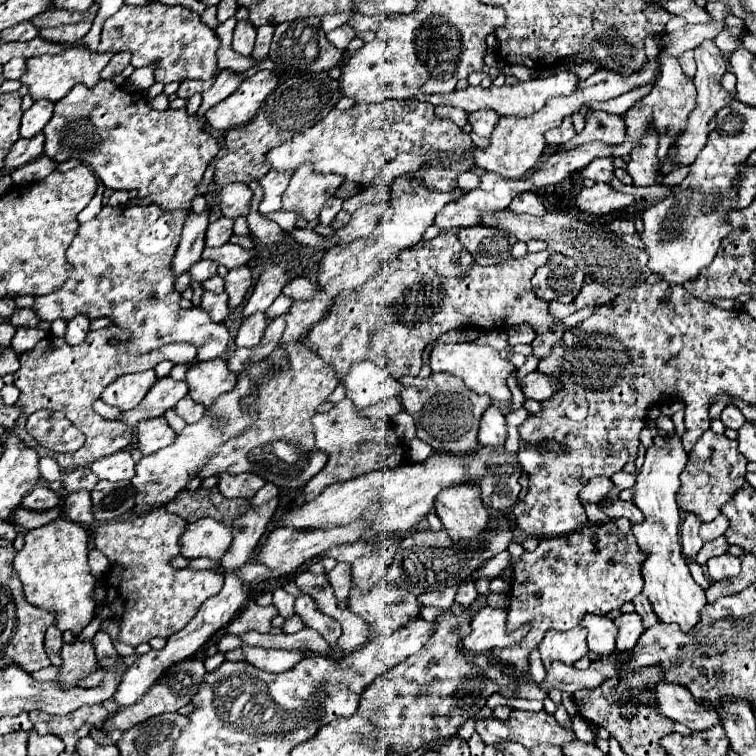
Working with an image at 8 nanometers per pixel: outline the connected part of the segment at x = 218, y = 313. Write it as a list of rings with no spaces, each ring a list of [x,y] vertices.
[[[203,291],[203,297],[201,297],[201,309],[205,309],[209,313],[209,317],[215,321],[215,323],[223,323],[229,315],[229,305],[227,305],[227,295],[221,293],[209,293],[209,291]]]

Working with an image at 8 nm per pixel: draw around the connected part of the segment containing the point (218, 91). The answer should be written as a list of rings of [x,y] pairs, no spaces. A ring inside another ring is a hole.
[[[225,69],[225,71],[221,71],[221,73],[217,75],[213,87],[203,93],[203,103],[201,103],[199,111],[197,111],[201,129],[205,129],[205,123],[207,123],[207,121],[205,121],[205,113],[207,113],[211,107],[215,107],[217,103],[221,103],[225,97],[229,97],[229,95],[241,85],[241,81],[243,81],[243,79],[241,79],[239,75],[235,75],[231,69]]]

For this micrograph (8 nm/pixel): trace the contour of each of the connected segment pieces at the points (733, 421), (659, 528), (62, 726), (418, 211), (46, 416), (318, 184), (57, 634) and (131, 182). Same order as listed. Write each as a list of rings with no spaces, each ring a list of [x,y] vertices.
[[[727,405],[721,413],[721,421],[725,427],[731,427],[731,429],[739,429],[743,423],[745,423],[745,417],[743,413],[735,407],[735,405]]]
[[[669,437],[663,449],[651,445],[645,455],[641,473],[637,475],[633,487],[633,503],[645,513],[645,521],[633,525],[633,534],[637,539],[645,561],[641,563],[641,573],[645,579],[643,593],[651,599],[653,611],[659,621],[679,623],[683,631],[689,631],[699,621],[699,611],[705,607],[705,591],[695,583],[691,571],[681,555],[679,537],[679,509],[675,503],[675,493],[679,489],[679,473],[687,463],[687,451],[681,445],[681,437]]]
[[[89,705],[89,707],[81,707],[69,715],[49,715],[45,711],[37,711],[35,713],[35,723],[33,729],[41,735],[51,733],[61,737],[61,741],[65,743],[65,751],[73,753],[77,749],[77,741],[85,735],[89,735],[91,725],[101,727],[103,721],[107,719],[107,709],[103,705]]]
[[[413,183],[413,189],[415,189],[413,195],[401,195],[401,197],[395,197],[389,201],[387,211],[381,217],[381,221],[379,221],[379,225],[371,237],[359,239],[359,241],[353,241],[347,245],[337,245],[337,247],[331,247],[325,251],[323,259],[317,265],[317,269],[319,269],[317,271],[319,293],[311,301],[293,301],[291,309],[287,313],[287,327],[285,327],[285,333],[281,337],[281,345],[297,341],[301,337],[301,333],[307,331],[307,327],[311,323],[319,321],[325,315],[325,311],[333,305],[335,297],[343,289],[355,289],[355,287],[363,285],[381,267],[383,261],[397,255],[405,247],[417,245],[421,235],[425,233],[425,229],[433,223],[435,215],[443,209],[443,205],[449,201],[455,201],[463,195],[463,191],[459,187],[453,193],[437,193],[437,191],[429,191],[423,185]]]
[[[37,411],[27,419],[27,431],[35,441],[47,449],[59,453],[75,453],[83,445],[83,435],[79,429],[57,411]]]
[[[301,165],[283,195],[281,211],[293,211],[305,221],[317,219],[323,203],[335,195],[341,183],[339,175],[317,175],[311,165]]]
[[[55,623],[47,629],[45,651],[47,651],[47,655],[49,655],[49,659],[51,659],[53,665],[61,665],[61,663],[59,663],[61,659],[57,659],[57,653],[59,653],[59,649],[61,649],[61,645],[63,645],[63,637],[61,637],[61,635],[63,635],[63,633],[55,627]]]
[[[99,81],[95,89],[75,85],[67,97],[55,103],[55,113],[51,121],[45,125],[43,135],[43,151],[55,163],[77,159],[89,165],[105,187],[143,191],[137,197],[149,199],[163,211],[191,211],[191,201],[199,195],[197,185],[203,181],[203,173],[209,161],[219,151],[217,141],[207,131],[199,129],[195,115],[189,115],[185,109],[155,111],[149,107],[143,93],[125,93],[125,89],[121,89],[121,85],[115,85],[113,81]]]

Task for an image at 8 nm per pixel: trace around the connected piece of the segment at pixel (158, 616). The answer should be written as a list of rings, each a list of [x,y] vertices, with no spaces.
[[[77,491],[63,499],[63,511],[71,521],[77,521],[95,531],[95,547],[109,559],[109,597],[105,605],[119,623],[119,641],[127,645],[141,645],[153,637],[171,637],[181,631],[197,613],[199,605],[217,595],[223,585],[223,575],[205,569],[175,569],[171,559],[181,553],[181,533],[187,521],[171,515],[165,507],[155,507],[145,515],[131,515],[123,521],[97,523],[89,491]]]

